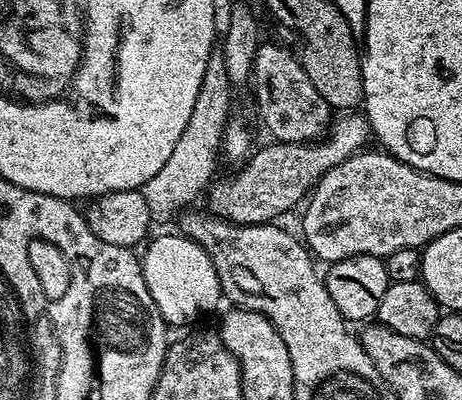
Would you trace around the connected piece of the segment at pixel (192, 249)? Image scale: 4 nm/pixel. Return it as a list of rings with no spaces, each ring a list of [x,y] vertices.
[[[182,234],[174,235],[152,239],[141,252],[145,286],[149,286],[149,294],[153,294],[157,310],[161,310],[161,318],[172,329],[183,328],[209,315],[223,296],[210,254],[200,248],[196,240]]]

